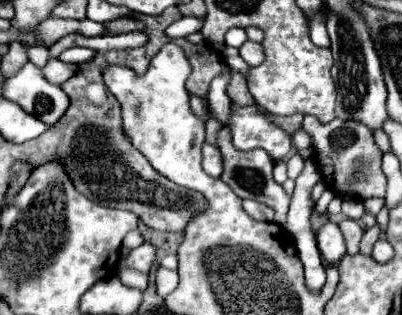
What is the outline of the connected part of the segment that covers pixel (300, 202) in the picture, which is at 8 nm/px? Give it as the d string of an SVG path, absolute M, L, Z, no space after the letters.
M305 158L305 168L303 172L297 176L295 180L295 192L293 192L293 198L291 198L291 208L289 208L289 218L287 218L287 230L291 232L291 236L295 238L295 246L297 246L297 254L303 262L303 268L305 268L305 274L313 274L313 276L305 276L305 284L309 289L318 291L322 288L326 281L326 272L321 264L321 256L319 256L319 250L317 250L317 240L315 240L315 234L313 234L313 228L311 228L311 212L315 208L315 202L311 198L311 190L313 186L321 180L319 176L319 168L315 168L315 160Z

